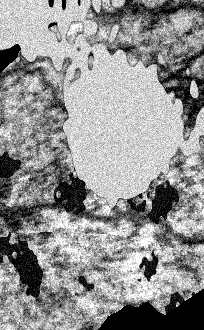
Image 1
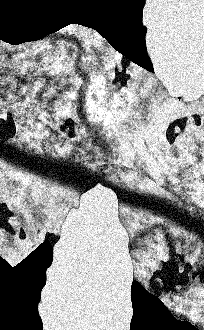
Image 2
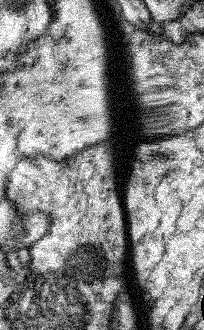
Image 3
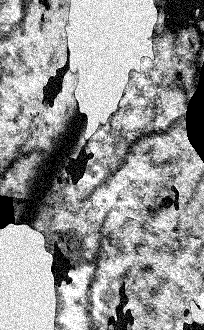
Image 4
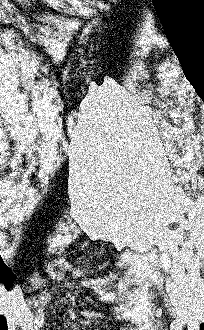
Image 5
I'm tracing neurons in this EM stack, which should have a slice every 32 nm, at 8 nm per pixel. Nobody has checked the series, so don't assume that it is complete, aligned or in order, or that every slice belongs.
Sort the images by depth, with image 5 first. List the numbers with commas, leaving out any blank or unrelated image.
5, 2, 4, 3, 1

